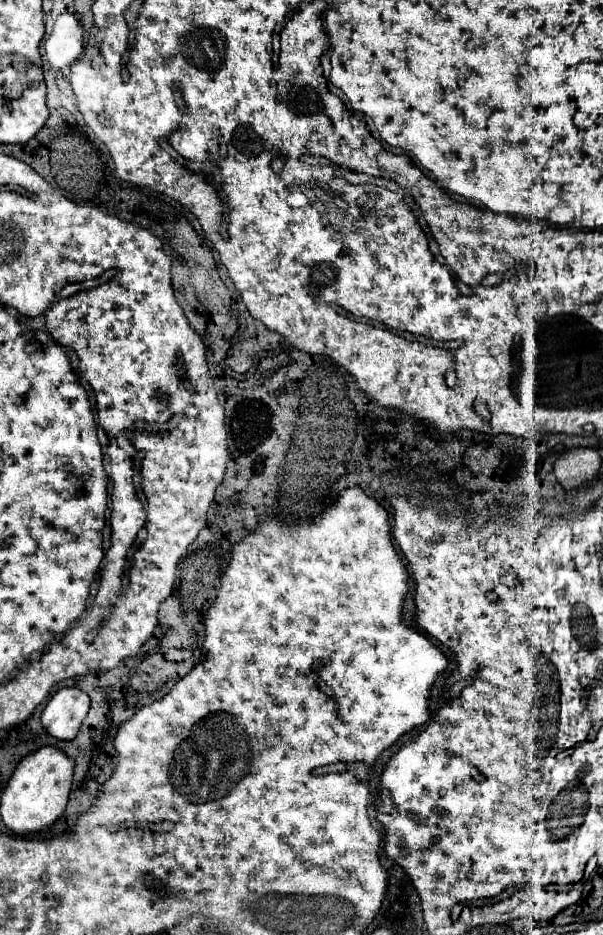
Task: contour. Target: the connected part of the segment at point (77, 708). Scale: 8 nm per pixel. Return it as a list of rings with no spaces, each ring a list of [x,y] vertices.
[[[77,687],[55,691],[43,709],[41,723],[45,731],[57,739],[73,739],[89,711],[89,695]]]

